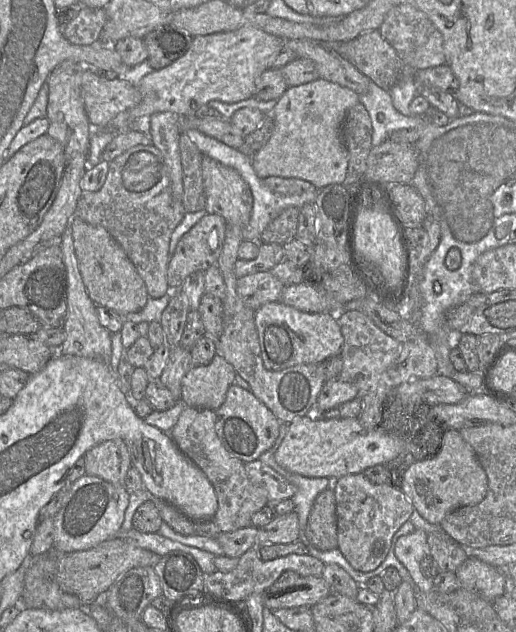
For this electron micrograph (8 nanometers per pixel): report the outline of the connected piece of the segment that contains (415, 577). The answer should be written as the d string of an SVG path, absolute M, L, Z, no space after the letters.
M415 529L411 534L401 536L395 545L397 559L408 570L414 584L422 592L434 589L433 580L427 578L421 570L421 561L429 554L427 533L422 529Z

